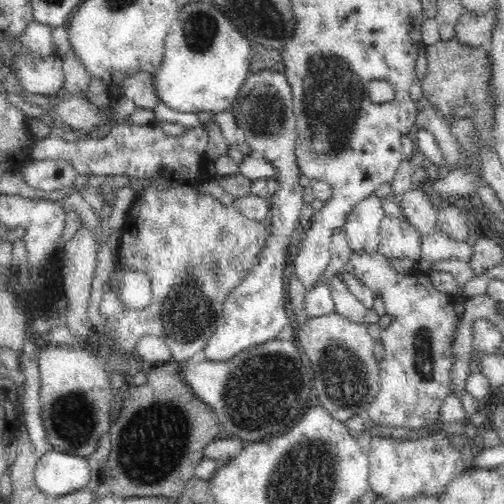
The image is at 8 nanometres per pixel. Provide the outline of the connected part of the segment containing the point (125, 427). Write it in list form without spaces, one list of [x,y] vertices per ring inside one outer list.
[[[172,359],[165,364],[159,364],[147,372],[145,384],[128,386],[128,390],[122,388],[122,412],[110,428],[112,452],[102,470],[103,488],[110,488],[108,491],[119,501],[128,497],[150,496],[168,498],[171,502],[177,501],[184,493],[187,483],[195,478],[196,468],[205,459],[204,448],[218,436],[221,424],[214,409],[190,392],[190,387],[182,379],[179,361]]]

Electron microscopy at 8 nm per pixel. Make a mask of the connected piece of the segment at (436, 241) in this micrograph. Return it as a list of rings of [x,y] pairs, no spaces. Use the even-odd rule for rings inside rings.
[[[441,231],[434,235],[422,236],[420,248],[418,266],[424,273],[430,272],[430,264],[448,260],[448,258],[458,258],[469,262],[473,253],[473,247],[470,244],[457,242]]]

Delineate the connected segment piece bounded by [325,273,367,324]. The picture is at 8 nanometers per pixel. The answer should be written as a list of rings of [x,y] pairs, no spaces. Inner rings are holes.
[[[340,273],[332,274],[325,284],[326,289],[330,290],[335,310],[340,316],[354,324],[366,323],[364,316],[366,316],[367,308],[350,292]]]

